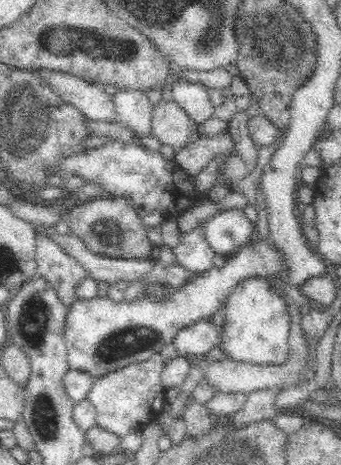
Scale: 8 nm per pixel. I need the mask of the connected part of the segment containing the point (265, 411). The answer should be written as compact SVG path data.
M266 389L248 395L247 401L239 413L233 415L233 428L245 429L261 420L272 421L281 410L275 406L275 398L283 389Z

